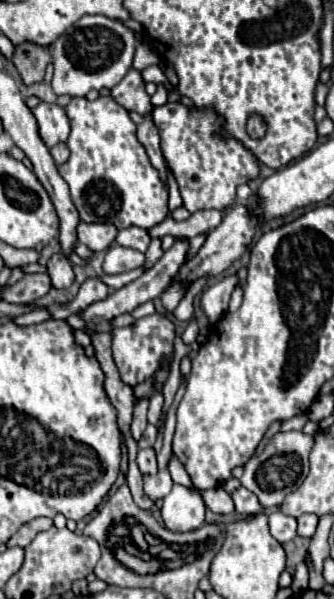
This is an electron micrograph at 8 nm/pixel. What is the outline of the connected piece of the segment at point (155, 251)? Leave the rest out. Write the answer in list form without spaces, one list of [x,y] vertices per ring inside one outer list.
[[[153,238],[147,252],[145,252],[145,258],[147,258],[147,264],[145,268],[151,268],[159,258],[163,256],[163,248],[161,248],[161,238]]]

